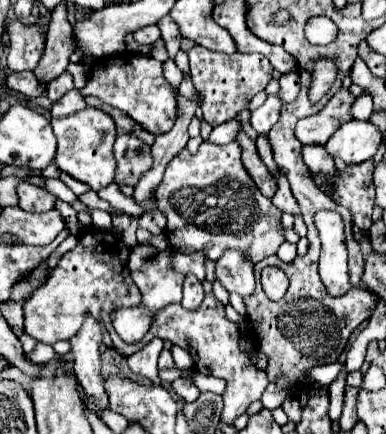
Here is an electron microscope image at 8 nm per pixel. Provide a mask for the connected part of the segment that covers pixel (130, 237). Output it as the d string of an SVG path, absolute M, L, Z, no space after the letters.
M134 216L132 222L130 222L130 226L122 232L122 240L124 240L126 246L130 246L130 248L138 244L138 240L136 240L136 230L138 230L138 218Z

